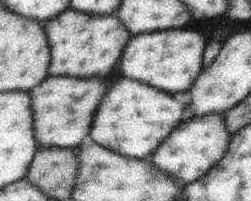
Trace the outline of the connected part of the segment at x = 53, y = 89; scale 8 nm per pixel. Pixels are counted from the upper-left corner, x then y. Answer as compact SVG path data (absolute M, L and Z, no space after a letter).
M48 76L30 90L33 131L40 147L79 147L88 140L97 103L109 90L109 85L103 83L103 79L105 78L79 80L75 77Z

